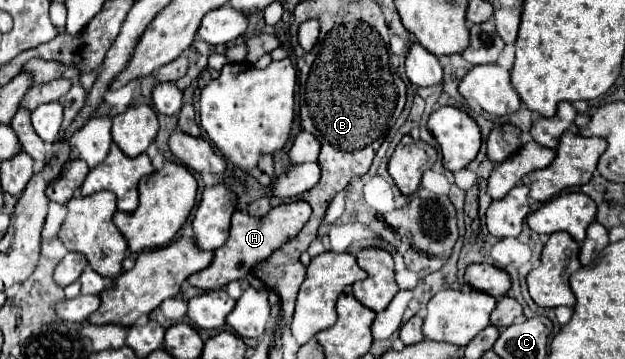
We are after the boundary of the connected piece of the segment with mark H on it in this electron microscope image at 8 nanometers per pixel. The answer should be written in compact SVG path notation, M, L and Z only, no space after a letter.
M307 202L281 204L281 206L273 208L265 218L253 218L247 212L235 212L233 220L231 220L231 232L229 232L227 242L215 250L215 260L211 262L211 266L207 266L207 270L195 272L189 278L189 284L195 288L201 288L201 290L217 290L217 288L227 286L233 280L245 278L251 272L251 268L255 266L255 262L265 260L283 242L287 242L287 238L293 238L305 226L309 216L311 216L311 206Z

